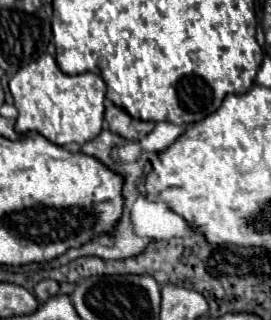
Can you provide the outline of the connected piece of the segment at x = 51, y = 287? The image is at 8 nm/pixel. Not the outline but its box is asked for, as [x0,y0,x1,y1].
[34,280,60,304]

